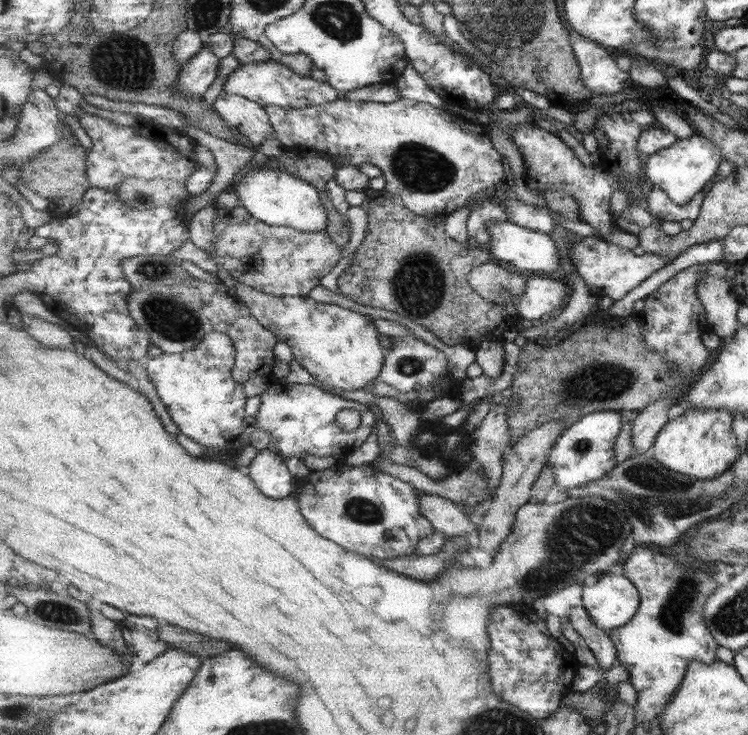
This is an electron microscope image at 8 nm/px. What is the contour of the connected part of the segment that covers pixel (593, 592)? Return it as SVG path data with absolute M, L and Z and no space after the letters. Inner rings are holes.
M603 572L594 585L583 587L582 600L596 625L612 633L638 613L640 592L628 577Z

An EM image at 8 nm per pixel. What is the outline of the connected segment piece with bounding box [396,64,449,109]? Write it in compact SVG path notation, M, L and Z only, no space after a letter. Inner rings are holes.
M412 64L405 69L404 74L397 80L396 87L402 99L428 103L443 109L449 105L427 84L427 81L414 69Z

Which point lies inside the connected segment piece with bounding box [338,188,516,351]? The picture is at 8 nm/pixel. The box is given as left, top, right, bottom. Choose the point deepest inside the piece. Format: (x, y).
(406, 263)

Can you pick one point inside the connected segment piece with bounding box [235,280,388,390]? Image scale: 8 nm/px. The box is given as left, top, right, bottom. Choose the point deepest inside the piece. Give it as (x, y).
(339, 347)

